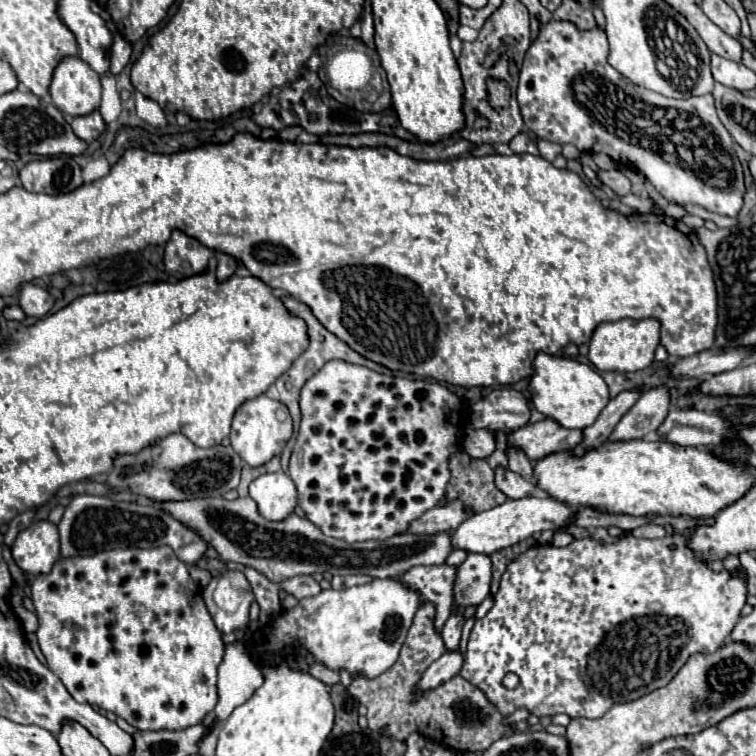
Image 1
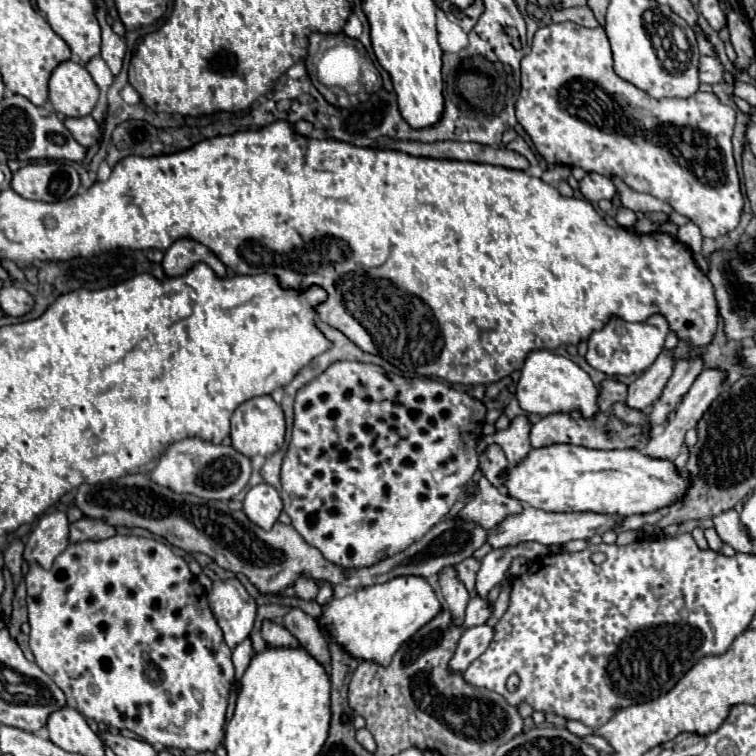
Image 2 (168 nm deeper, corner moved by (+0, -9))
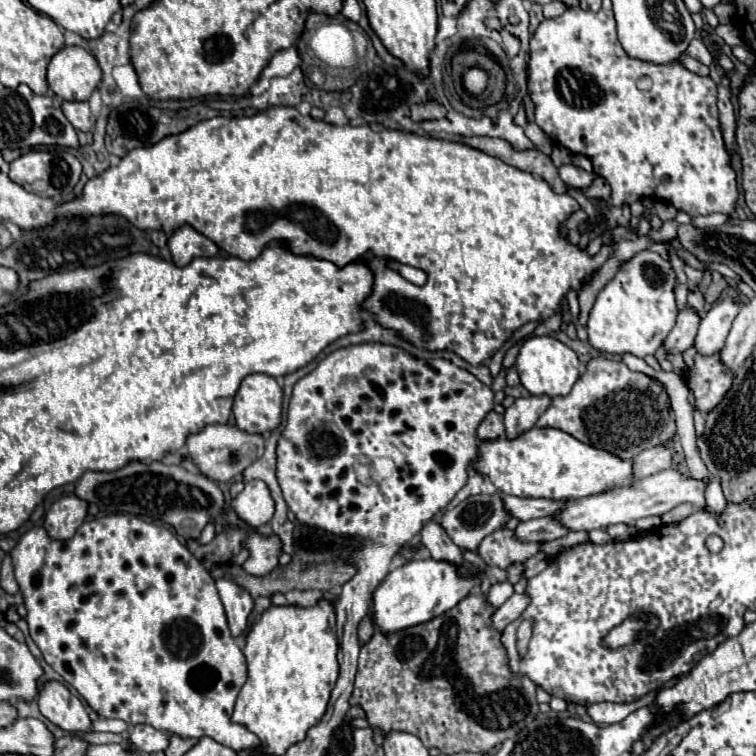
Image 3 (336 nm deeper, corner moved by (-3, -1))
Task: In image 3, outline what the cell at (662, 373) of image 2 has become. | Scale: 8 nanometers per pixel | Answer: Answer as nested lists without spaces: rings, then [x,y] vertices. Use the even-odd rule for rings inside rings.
[[[685,309],[677,315],[677,323],[675,327],[669,331],[669,335],[663,341],[663,349],[665,349],[665,357],[671,361],[673,371],[677,375],[683,375],[687,371],[687,365],[683,361],[683,351],[687,351],[693,345],[693,339],[697,335],[697,327],[699,327],[699,317],[695,315],[693,309]]]

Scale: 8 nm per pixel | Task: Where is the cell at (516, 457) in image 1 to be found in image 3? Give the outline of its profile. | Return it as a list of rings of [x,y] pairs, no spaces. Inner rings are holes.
[[[523,397],[515,399],[515,403],[505,411],[505,435],[507,439],[515,439],[529,429],[535,427],[535,421],[543,415],[543,411],[549,407],[551,399],[541,397]]]

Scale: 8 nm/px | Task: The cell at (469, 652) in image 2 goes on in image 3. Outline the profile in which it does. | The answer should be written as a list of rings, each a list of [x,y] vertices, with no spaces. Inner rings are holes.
[[[513,593],[493,615],[491,615],[491,627],[495,631],[503,631],[511,621],[515,621],[521,611],[527,607],[529,603],[529,597],[527,595],[517,595]]]

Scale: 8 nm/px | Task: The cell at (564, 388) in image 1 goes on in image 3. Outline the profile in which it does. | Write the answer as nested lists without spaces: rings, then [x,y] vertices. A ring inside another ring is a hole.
[[[543,335],[543,337],[531,337],[523,343],[517,355],[517,365],[515,365],[521,385],[531,393],[531,395],[549,395],[549,397],[559,397],[567,395],[575,381],[581,377],[579,373],[579,357],[577,353],[563,345],[559,339]]]

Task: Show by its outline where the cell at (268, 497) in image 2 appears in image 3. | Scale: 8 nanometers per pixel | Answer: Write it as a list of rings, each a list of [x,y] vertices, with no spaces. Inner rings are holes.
[[[261,481],[245,483],[245,489],[231,501],[231,507],[249,527],[261,527],[271,523],[275,511],[271,491]]]

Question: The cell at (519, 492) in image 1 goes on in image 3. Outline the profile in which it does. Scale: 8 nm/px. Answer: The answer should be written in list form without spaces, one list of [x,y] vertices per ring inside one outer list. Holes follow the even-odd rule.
[[[491,411],[491,413],[483,419],[483,423],[479,425],[477,435],[479,435],[479,441],[493,441],[493,439],[503,437],[503,435],[505,435],[503,415],[497,415],[495,411]]]

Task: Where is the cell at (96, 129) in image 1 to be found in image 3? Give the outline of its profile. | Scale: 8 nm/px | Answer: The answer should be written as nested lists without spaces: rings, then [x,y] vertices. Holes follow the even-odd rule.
[[[63,101],[63,113],[71,121],[71,125],[79,131],[91,131],[95,117],[85,101]]]

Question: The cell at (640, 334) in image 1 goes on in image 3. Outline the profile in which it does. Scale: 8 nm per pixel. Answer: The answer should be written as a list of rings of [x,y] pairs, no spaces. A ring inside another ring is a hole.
[[[641,251],[633,255],[625,265],[619,267],[617,275],[603,287],[603,291],[597,295],[597,301],[589,313],[589,343],[595,351],[601,353],[611,353],[611,355],[625,355],[631,353],[635,357],[647,357],[655,355],[655,351],[661,347],[665,335],[671,331],[675,325],[677,317],[677,305],[675,305],[675,293],[673,293],[673,283],[675,283],[675,273],[671,265],[661,259],[653,251]]]

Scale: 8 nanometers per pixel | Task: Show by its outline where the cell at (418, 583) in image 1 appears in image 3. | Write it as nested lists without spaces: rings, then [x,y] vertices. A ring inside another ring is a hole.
[[[497,529],[487,535],[475,553],[487,563],[507,569],[513,563],[525,563],[539,551],[539,543],[521,543],[515,539],[515,533],[509,529]]]

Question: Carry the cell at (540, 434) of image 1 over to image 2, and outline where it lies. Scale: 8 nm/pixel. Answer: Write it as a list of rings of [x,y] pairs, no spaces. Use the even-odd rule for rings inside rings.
[[[604,379],[598,387],[598,411],[592,419],[582,417],[580,411],[546,415],[532,425],[530,431],[532,447],[570,443],[588,449],[640,449],[650,439],[650,421],[646,411],[638,411],[626,405],[626,393],[628,393],[628,385],[624,385],[622,381]]]

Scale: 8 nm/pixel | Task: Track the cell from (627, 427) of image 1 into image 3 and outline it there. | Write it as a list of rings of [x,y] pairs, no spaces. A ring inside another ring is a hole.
[[[721,299],[709,309],[709,313],[703,317],[699,325],[699,331],[693,343],[699,355],[709,357],[723,347],[737,313],[739,313],[739,305],[735,305],[731,299]]]

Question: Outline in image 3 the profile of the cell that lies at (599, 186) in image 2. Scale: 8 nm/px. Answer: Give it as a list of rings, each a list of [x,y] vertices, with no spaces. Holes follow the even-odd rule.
[[[563,165],[559,167],[559,177],[569,185],[569,187],[575,187],[575,189],[585,189],[593,183],[595,179],[595,173],[589,173],[585,169],[579,169],[575,165]]]

